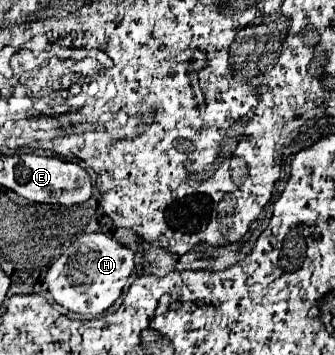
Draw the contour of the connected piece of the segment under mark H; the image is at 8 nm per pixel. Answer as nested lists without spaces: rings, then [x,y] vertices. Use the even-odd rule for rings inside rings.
[[[90,232],[80,234],[66,252],[48,266],[46,272],[46,284],[56,304],[60,304],[66,310],[84,314],[84,316],[98,316],[104,310],[108,310],[118,296],[122,294],[122,288],[128,284],[128,276],[134,270],[134,252],[128,246],[122,246],[116,242],[110,234],[104,232]]]

